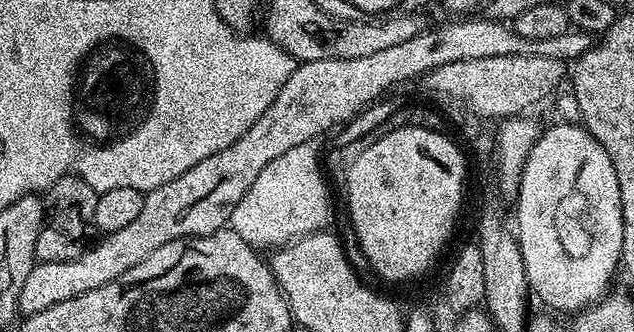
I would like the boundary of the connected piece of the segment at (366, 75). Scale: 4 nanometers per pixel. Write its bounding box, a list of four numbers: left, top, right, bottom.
[19,16,595,316]

